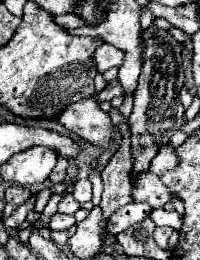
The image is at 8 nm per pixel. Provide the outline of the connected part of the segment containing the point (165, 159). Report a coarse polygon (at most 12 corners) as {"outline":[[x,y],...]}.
{"outline":[[162,146],[150,170],[160,176],[180,162],[172,146]]}

